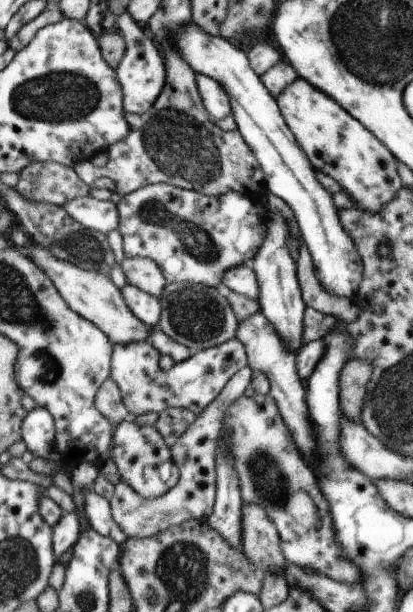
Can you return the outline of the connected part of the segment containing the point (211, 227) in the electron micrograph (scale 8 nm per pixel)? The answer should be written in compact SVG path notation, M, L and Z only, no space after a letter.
M152 184L123 196L121 202L117 205L117 210L119 215L118 229L121 236L123 236L123 252L125 252L125 258L143 257L151 259L159 267L159 270L163 273L165 280L171 284L176 282L193 283L197 286L208 286L209 288L220 289L226 292L225 285L222 283L224 274L232 268L246 263L250 264L250 262L257 256L261 245L264 243L264 229L262 226L265 223L267 208L262 202L253 200L252 198L249 198L244 194L239 194L238 192L229 191L219 196L207 196L198 193L196 190L185 190L166 184Z

